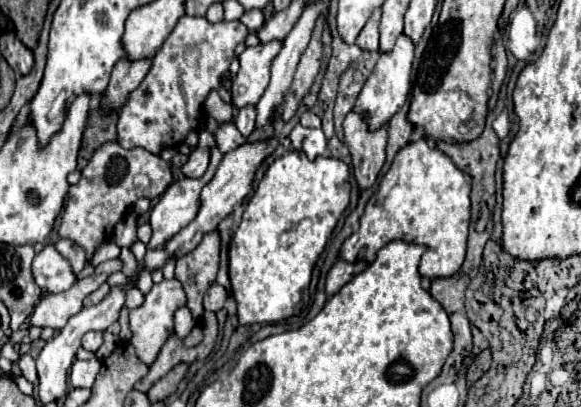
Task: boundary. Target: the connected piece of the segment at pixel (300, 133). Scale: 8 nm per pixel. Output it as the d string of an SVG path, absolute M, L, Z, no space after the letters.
M296 125L290 133L290 139L292 139L292 147L298 151L304 151L310 161L324 155L328 147L322 129L308 129L308 127Z

